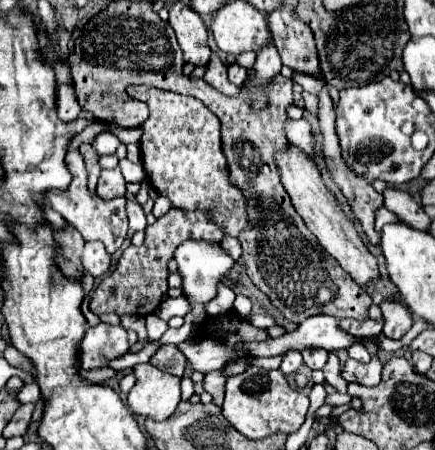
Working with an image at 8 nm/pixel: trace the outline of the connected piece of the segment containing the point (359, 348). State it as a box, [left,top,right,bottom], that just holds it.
[347,343,371,363]

